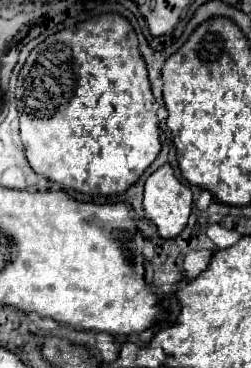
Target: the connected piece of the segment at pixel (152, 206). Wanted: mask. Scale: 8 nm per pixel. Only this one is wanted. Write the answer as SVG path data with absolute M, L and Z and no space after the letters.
M169 163L149 175L145 183L143 217L157 227L159 237L173 239L183 231L191 215L191 203L191 189L175 177Z

